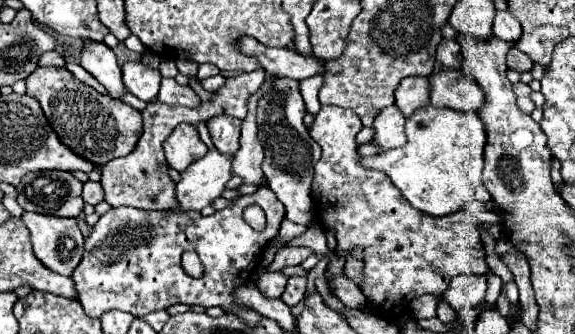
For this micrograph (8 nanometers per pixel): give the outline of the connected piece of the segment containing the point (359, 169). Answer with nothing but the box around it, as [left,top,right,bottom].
[309,106,489,316]

